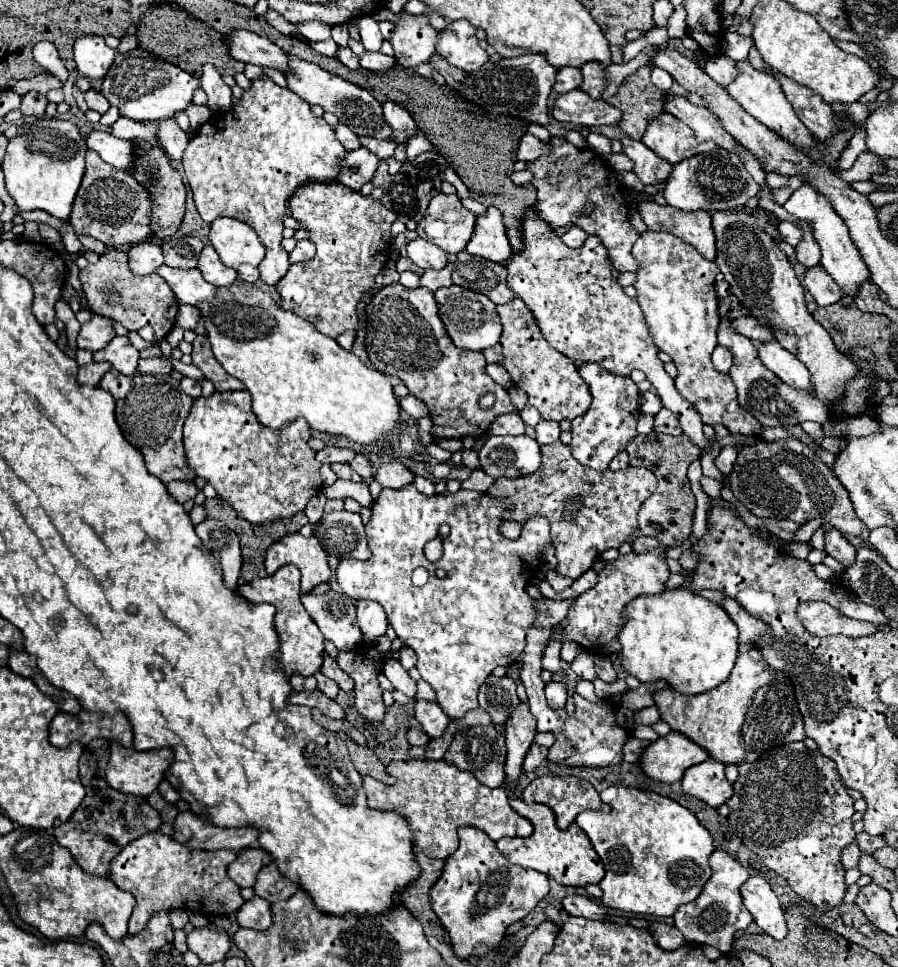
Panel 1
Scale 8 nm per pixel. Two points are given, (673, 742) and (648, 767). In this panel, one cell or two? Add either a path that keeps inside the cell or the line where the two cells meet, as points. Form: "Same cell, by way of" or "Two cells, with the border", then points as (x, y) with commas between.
Same cell, by way of (667, 755)

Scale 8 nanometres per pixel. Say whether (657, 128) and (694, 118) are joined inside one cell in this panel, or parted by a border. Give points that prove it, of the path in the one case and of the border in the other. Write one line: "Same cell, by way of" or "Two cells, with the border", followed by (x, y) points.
Two cells, with the border (663, 112), (675, 115), (680, 121), (688, 125), (699, 142), (713, 141), (717, 146)

